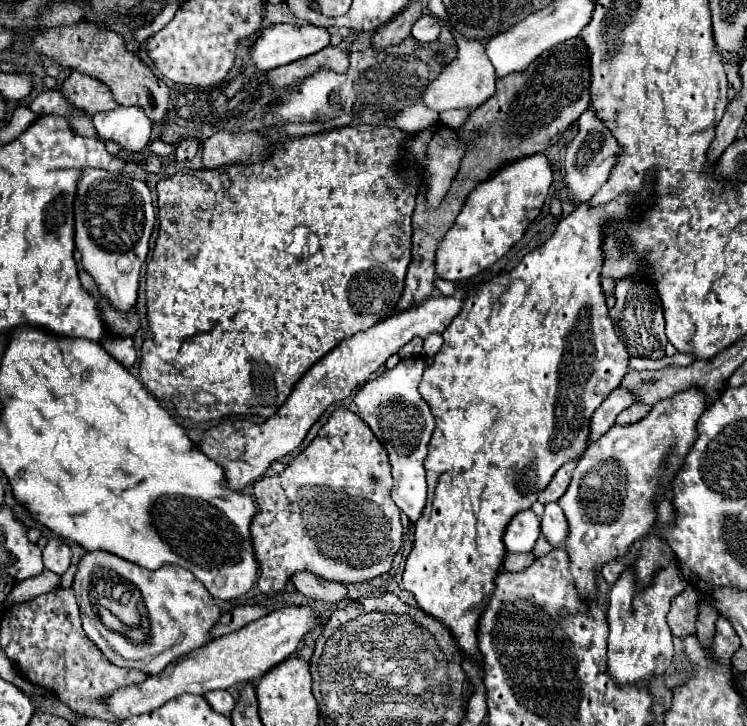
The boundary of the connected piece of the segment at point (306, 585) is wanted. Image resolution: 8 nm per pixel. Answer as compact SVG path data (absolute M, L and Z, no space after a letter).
M297 573L291 581L297 587L297 591L307 595L309 599L317 599L317 601L325 601L325 603L339 603L347 597L345 585L319 579L311 573Z

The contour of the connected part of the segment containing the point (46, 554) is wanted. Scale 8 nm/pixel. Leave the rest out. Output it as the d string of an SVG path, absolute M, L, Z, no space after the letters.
M53 537L49 539L49 543L43 547L43 563L45 563L45 569L57 573L57 575L63 575L69 565L71 565L71 549L67 545L67 541L63 541L61 537Z

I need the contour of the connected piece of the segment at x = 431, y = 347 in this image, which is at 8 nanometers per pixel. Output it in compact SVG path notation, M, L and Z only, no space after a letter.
M433 333L431 337L427 337L427 339L425 339L425 345L423 345L423 353L427 355L427 359L431 359L431 357L441 349L441 345L443 345L441 333Z

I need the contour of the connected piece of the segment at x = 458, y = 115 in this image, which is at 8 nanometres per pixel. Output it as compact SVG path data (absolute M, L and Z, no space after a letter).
M459 109L459 111L443 111L441 115L439 115L439 121L443 123L447 123L449 127L455 127L455 129L459 129L459 125L463 125L463 121L467 121L467 117L469 117L469 113L471 113L473 109Z

